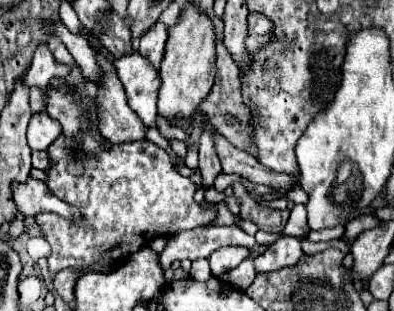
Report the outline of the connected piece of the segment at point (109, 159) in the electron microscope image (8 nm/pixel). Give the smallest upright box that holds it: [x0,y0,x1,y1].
[36,66,218,274]

